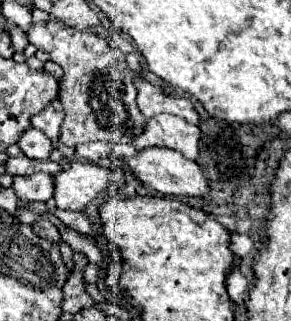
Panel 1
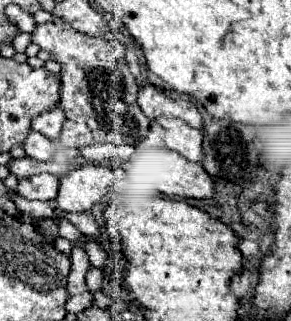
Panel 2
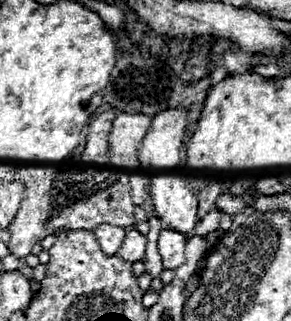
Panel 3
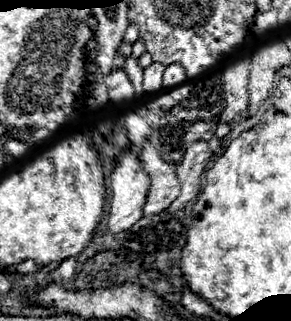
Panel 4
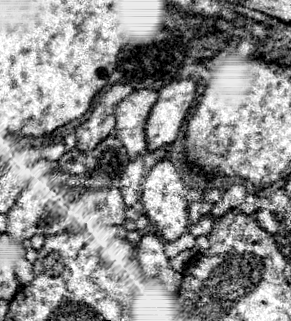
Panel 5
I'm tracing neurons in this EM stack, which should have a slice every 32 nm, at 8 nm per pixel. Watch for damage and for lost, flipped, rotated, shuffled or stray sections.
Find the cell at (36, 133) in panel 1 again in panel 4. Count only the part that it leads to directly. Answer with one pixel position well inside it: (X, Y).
(151, 77)

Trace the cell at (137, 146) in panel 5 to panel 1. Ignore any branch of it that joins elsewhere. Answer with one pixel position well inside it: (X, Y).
(162, 130)

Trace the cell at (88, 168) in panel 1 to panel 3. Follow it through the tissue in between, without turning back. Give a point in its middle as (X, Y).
(172, 202)

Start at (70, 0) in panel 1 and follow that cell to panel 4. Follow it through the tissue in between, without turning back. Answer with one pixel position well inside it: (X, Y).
(262, 74)

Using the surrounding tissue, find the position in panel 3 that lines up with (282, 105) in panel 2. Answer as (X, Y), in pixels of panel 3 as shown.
(92, 36)

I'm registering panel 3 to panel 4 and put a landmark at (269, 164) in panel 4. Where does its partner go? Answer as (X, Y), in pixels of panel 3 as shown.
(16, 139)

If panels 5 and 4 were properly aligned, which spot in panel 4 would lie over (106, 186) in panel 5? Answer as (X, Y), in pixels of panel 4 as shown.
(166, 115)

